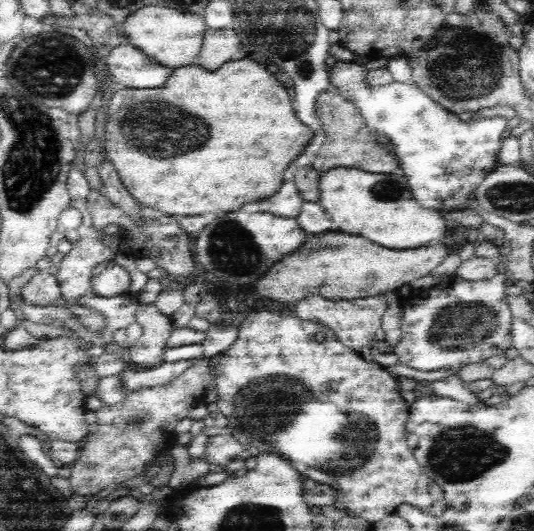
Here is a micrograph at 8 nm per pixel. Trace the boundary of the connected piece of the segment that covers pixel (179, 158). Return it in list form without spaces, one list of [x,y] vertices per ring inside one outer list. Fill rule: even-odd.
[[[249,58],[235,60],[235,62],[227,62],[227,64],[223,64],[215,72],[209,72],[209,70],[197,66],[197,64],[172,69],[171,76],[159,88],[118,89],[108,104],[106,121],[104,122],[104,149],[109,160],[116,168],[118,175],[121,177],[125,188],[133,195],[136,201],[143,202],[145,206],[151,206],[155,210],[161,210],[163,214],[172,217],[197,216],[203,215],[203,212],[217,212],[217,210],[235,212],[237,208],[245,206],[247,202],[259,202],[259,200],[271,198],[281,188],[283,174],[285,174],[287,166],[307,148],[307,144],[311,142],[311,138],[313,138],[313,132],[309,128],[305,128],[305,124],[301,124],[297,120],[295,110],[291,108],[291,98],[289,98],[287,90],[283,88],[283,84],[277,81],[273,73],[267,70],[266,67],[257,64],[257,62],[253,62],[253,60],[249,60]]]

